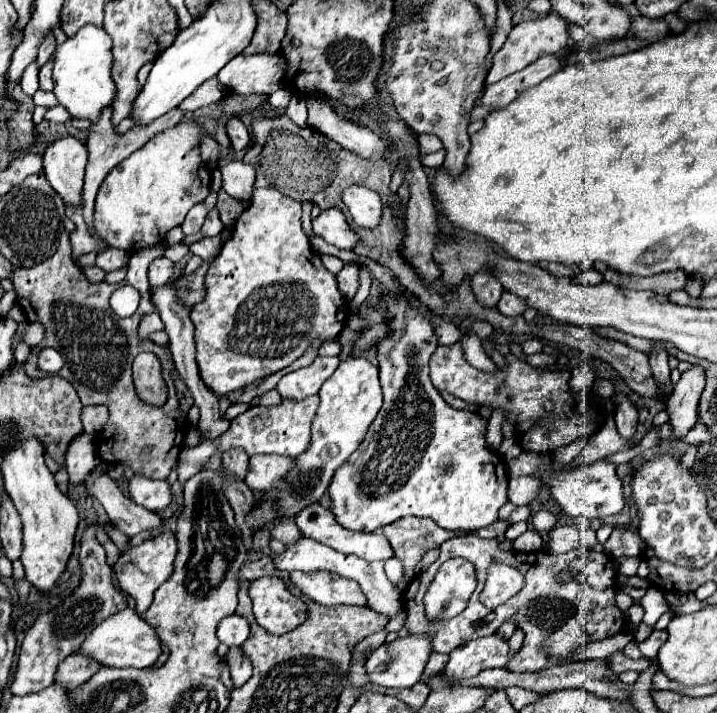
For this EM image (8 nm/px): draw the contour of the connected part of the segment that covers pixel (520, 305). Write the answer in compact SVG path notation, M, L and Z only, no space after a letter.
M508 291L502 293L502 299L500 299L500 303L498 303L498 311L500 311L502 315L518 317L518 315L524 313L524 309L526 309L526 305L524 305L524 301L520 301L520 297L516 297L516 295L508 293Z

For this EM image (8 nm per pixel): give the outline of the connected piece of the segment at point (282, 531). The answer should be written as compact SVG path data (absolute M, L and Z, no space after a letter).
M282 519L282 523L276 523L276 527L272 529L272 537L282 541L284 545L294 545L296 541L302 539L302 533L294 521Z

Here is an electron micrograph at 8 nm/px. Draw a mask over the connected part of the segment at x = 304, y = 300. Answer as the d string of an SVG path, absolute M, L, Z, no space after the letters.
M254 189L250 207L240 215L232 237L208 269L208 295L202 303L192 307L190 319L196 327L194 341L200 379L208 389L218 393L218 397L230 391L240 391L246 385L288 367L314 339L334 339L344 329L346 299L338 291L336 275L322 265L320 255L310 247L310 241L302 231L300 215L302 205L282 195L278 189Z

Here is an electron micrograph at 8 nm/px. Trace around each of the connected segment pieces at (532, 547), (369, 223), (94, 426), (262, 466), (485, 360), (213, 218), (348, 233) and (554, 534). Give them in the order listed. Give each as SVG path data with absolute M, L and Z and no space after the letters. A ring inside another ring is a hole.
M526 531L516 539L516 551L520 553L530 553L530 551L540 551L542 549L542 539L540 535L534 535L534 531Z
M348 187L342 195L352 219L360 227L376 227L382 215L382 202L377 193L366 187Z
M90 405L90 407L84 407L80 415L82 415L80 421L82 421L86 433L98 433L98 431L102 431L102 427L104 427L106 421L108 421L108 409L106 409L104 405ZM94 407L100 407L100 409L98 409L98 413L102 413L100 417L92 417L92 413L94 413L92 409L94 409Z
M252 455L244 483L252 491L270 489L272 483L276 483L280 477L288 473L288 469L294 467L292 463L294 461L290 457L282 455Z
M466 333L460 339L460 343L464 345L464 355L466 355L466 359L468 359L470 365L474 365L480 371L494 371L496 369L496 365L492 363L492 359L484 353L482 341L474 333Z
M212 209L212 211L208 213L208 217L206 217L200 233L202 233L202 237L216 237L216 235L220 235L222 229L224 229L224 225L222 225L222 221L220 221L220 217L218 217L218 211Z
M326 209L312 221L314 233L318 233L326 243L342 249L342 251L354 251L360 237L354 229L346 223L340 209Z
M564 525L564 527L554 527L550 531L550 543L548 543L548 551L550 553L566 553L572 549L580 547L580 531L576 525Z

